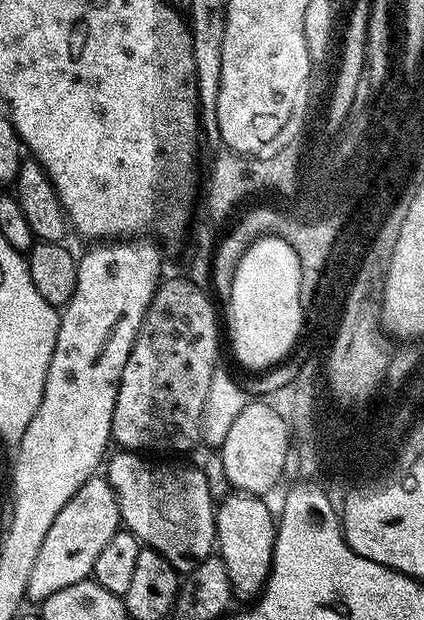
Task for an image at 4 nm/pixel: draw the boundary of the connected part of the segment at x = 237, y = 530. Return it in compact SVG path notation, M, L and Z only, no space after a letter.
M233 491L215 505L216 530L214 548L226 562L226 574L230 574L233 593L244 602L252 602L264 591L264 583L272 572L272 559L276 545L277 517L272 516L265 501L259 496Z

